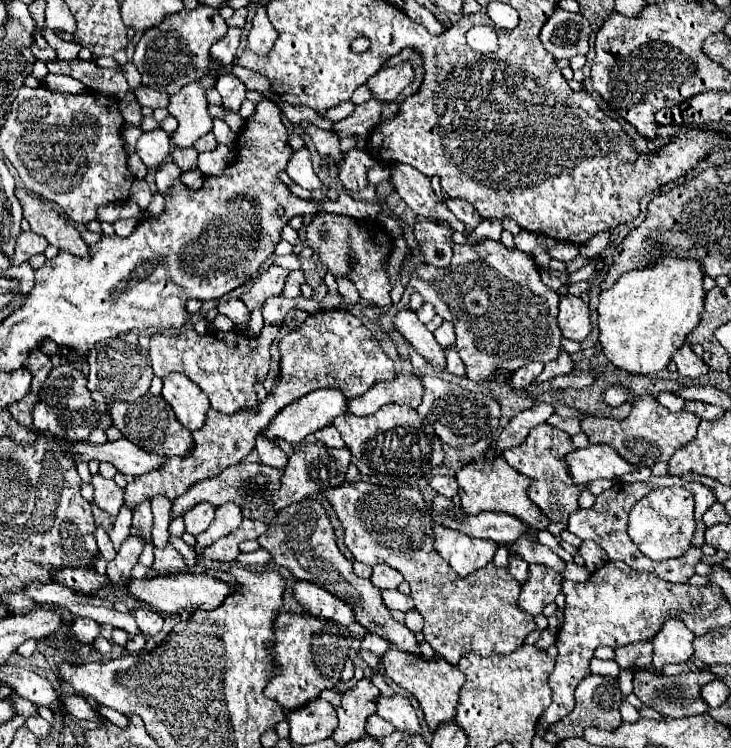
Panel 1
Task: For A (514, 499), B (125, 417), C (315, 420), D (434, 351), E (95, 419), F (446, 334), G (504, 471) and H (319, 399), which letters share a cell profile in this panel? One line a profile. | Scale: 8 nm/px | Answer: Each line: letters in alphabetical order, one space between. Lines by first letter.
A G
B
C H
D
E
F

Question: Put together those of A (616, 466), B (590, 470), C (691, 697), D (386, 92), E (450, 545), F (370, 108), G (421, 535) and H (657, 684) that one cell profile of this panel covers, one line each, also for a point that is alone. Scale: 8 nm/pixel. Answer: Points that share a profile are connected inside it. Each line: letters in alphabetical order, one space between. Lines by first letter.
A B
C H
D
E
F
G

